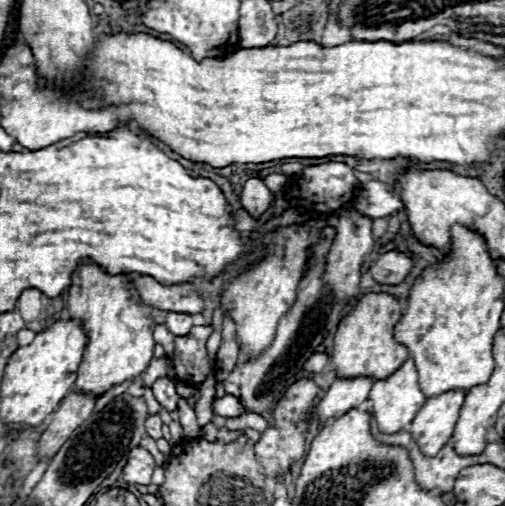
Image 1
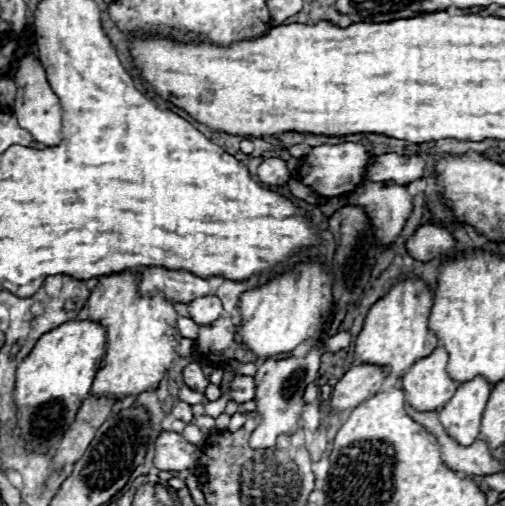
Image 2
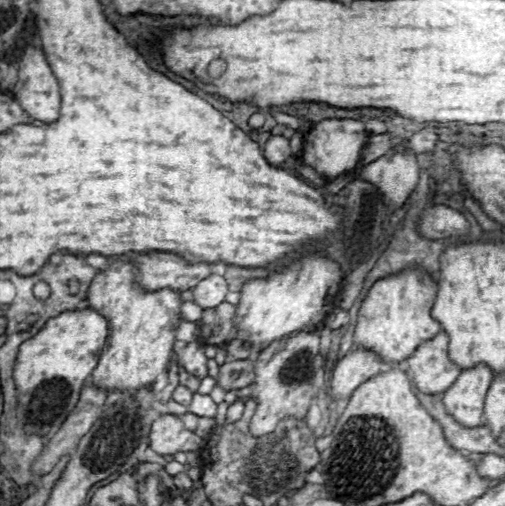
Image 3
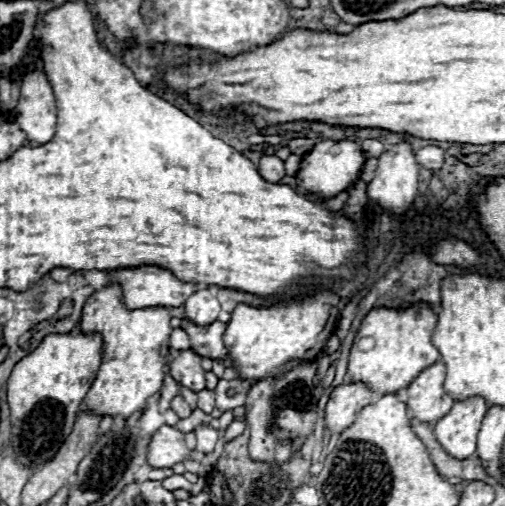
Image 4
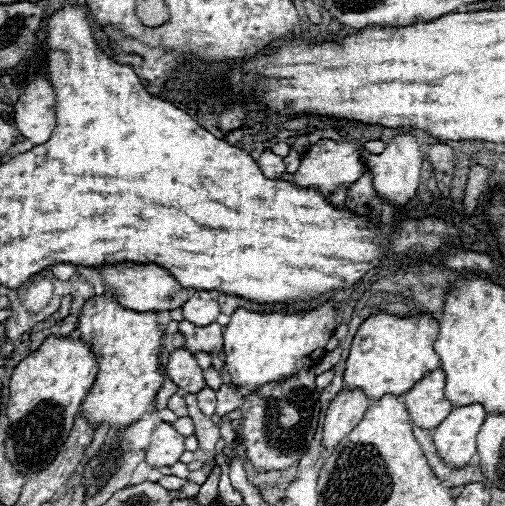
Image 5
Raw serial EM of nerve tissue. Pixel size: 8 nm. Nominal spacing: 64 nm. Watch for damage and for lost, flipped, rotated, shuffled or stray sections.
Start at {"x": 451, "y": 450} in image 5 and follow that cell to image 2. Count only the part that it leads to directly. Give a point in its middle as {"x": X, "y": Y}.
{"x": 461, "y": 418}

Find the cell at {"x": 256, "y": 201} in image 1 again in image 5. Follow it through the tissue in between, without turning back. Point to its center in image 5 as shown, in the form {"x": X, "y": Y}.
{"x": 272, "y": 165}

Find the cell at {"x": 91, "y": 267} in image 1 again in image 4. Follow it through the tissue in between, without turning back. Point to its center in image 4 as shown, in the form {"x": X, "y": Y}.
{"x": 135, "y": 343}

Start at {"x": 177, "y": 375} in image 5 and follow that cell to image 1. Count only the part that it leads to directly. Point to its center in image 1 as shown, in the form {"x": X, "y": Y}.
{"x": 164, "y": 391}

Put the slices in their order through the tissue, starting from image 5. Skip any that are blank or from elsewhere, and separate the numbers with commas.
5, 4, 3, 2, 1

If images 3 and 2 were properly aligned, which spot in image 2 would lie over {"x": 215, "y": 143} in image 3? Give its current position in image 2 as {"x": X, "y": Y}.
{"x": 206, "y": 164}

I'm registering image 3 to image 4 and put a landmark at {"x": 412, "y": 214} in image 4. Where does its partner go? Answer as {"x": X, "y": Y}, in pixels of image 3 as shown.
{"x": 414, "y": 192}

